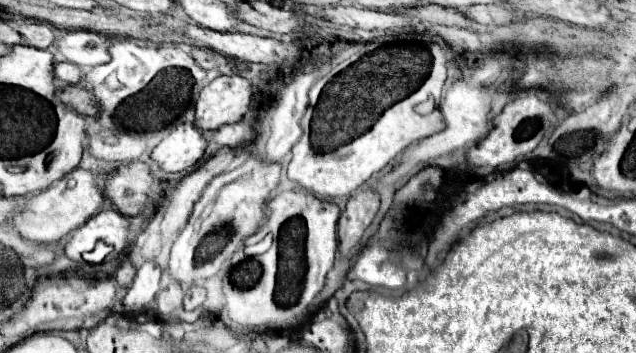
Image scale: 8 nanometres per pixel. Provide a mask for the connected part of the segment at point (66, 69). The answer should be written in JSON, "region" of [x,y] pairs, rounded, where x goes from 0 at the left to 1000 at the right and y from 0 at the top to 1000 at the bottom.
{"region":[[[86,178],[83,207],[90,224],[96,224],[102,235],[124,235],[127,229],[127,201],[112,178]]]}

